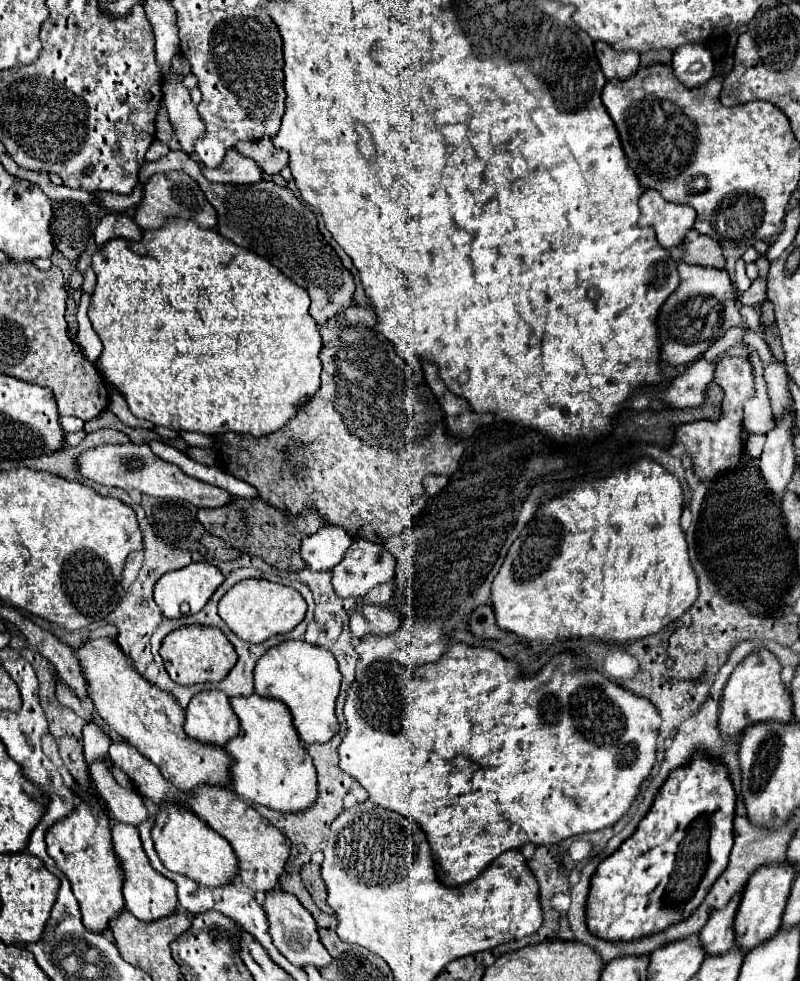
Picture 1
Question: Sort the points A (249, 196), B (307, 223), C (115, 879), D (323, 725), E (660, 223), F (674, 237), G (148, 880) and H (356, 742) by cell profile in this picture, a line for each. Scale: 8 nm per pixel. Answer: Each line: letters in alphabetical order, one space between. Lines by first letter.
A B
C
D
E F
G
H

